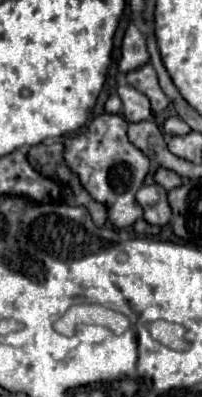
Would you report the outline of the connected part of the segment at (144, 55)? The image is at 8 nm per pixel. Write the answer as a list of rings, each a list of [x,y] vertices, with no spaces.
[[[129,24],[121,44],[119,70],[125,74],[137,66],[143,66],[145,62],[149,62],[149,52],[145,52],[145,36],[135,24]]]

